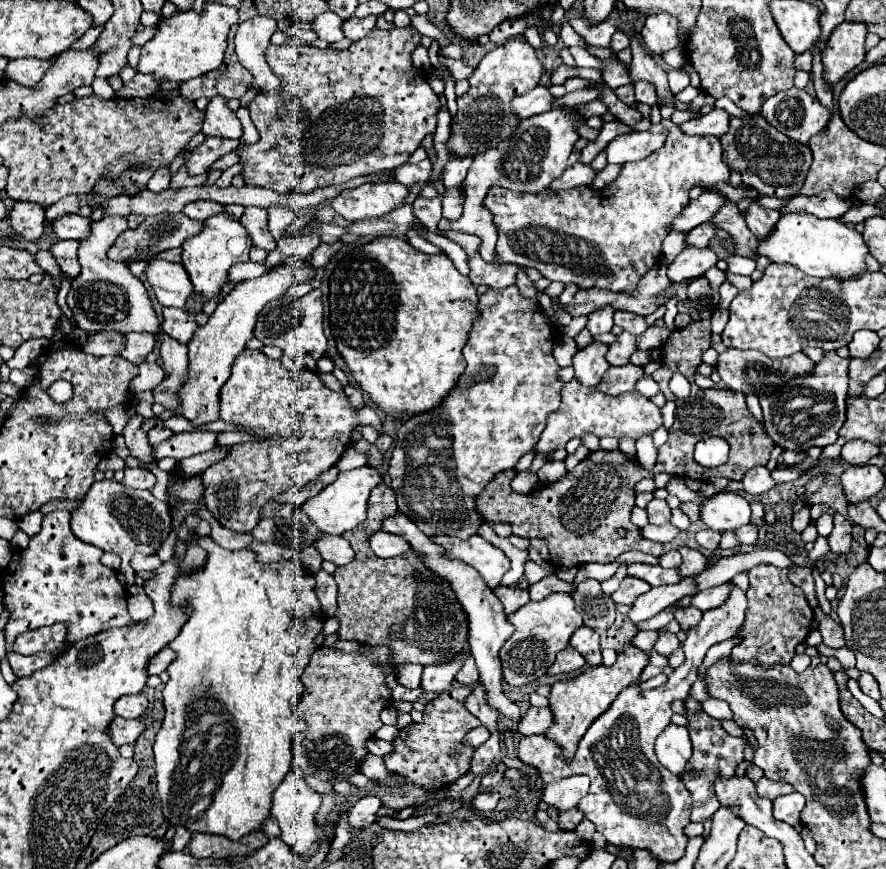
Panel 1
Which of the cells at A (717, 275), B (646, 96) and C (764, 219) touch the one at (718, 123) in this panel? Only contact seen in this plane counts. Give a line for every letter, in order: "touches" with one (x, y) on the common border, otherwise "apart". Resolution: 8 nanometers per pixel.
A: apart
B: apart
C: apart

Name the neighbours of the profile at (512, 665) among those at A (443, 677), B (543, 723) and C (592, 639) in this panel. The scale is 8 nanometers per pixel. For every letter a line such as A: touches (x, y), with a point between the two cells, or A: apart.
A: apart
B: apart
C: touches (573, 633)

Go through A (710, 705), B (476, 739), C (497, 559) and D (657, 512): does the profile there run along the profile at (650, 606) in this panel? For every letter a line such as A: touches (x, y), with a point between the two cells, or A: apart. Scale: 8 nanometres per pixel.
A: apart
B: apart
C: apart
D: apart

